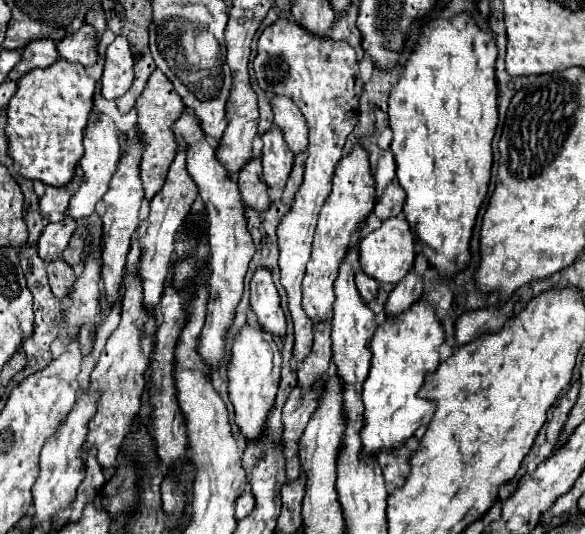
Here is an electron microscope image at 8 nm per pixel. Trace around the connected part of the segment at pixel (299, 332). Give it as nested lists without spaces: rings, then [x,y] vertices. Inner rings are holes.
[[[278,19],[274,25],[266,27],[258,39],[258,55],[254,59],[254,73],[260,89],[266,95],[284,95],[296,103],[296,107],[306,117],[310,129],[310,145],[304,181],[296,193],[290,213],[284,215],[278,227],[280,245],[280,273],[282,285],[288,293],[288,309],[294,321],[294,359],[292,367],[310,353],[314,323],[306,317],[302,309],[302,279],[306,273],[306,263],[310,259],[312,237],[316,231],[318,215],[324,201],[332,189],[332,175],[342,159],[342,147],[346,137],[358,121],[358,101],[362,95],[362,79],[358,73],[358,59],[354,49],[346,41],[334,41],[330,37],[316,37],[306,33],[296,21]]]

